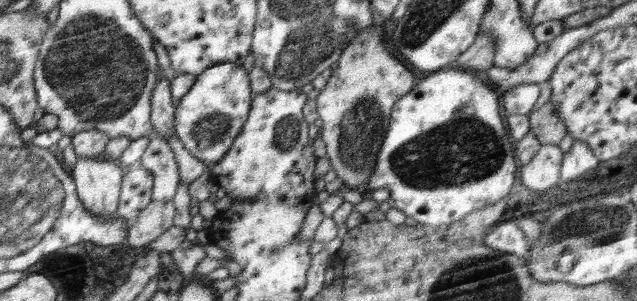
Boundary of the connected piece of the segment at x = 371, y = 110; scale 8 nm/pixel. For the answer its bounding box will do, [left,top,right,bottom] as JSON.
[316,24,415,191]

